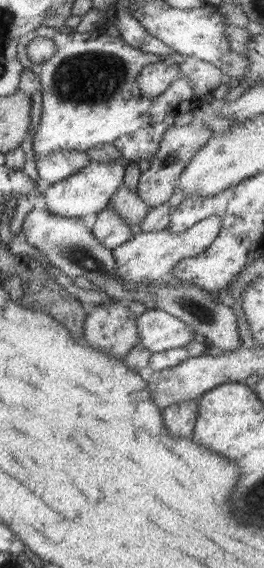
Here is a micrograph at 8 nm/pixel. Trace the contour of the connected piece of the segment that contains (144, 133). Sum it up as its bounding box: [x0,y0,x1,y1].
[18,26,202,162]

